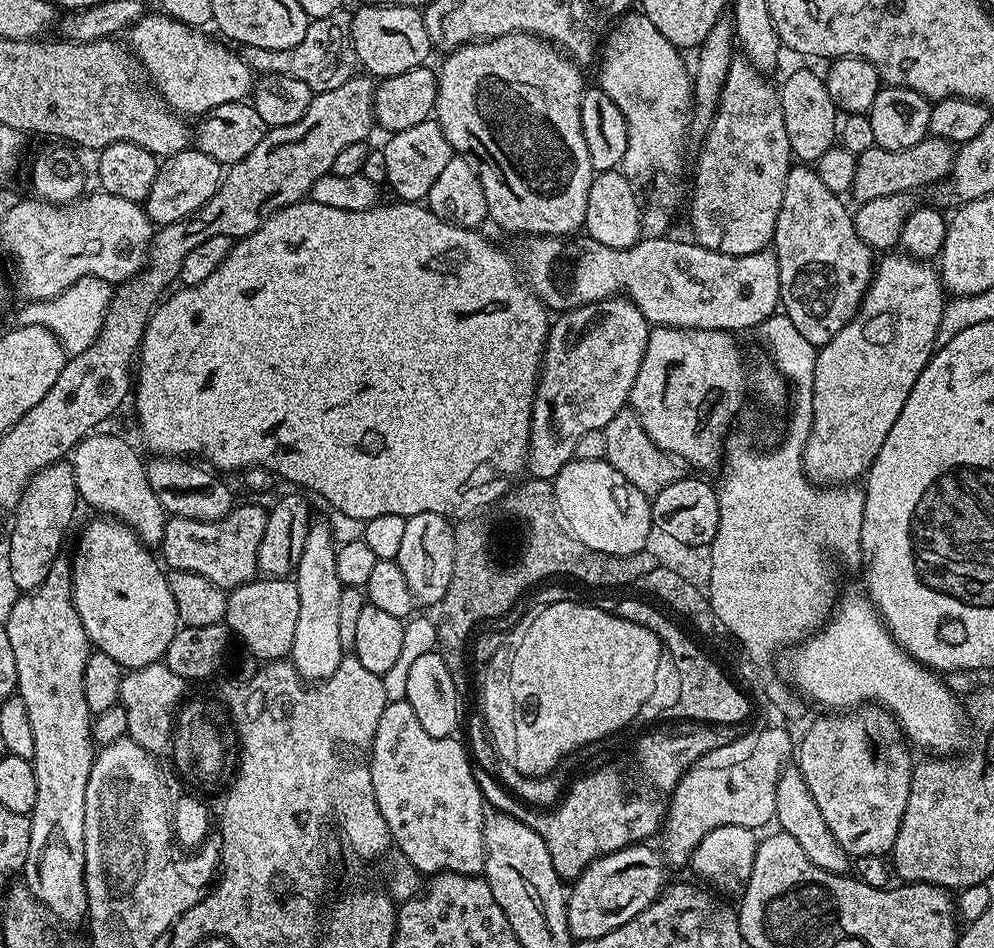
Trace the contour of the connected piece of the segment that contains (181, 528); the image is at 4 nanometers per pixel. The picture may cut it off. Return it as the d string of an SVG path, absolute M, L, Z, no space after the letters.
M237 503L230 514L214 522L169 516L158 552L171 571L202 574L202 578L210 578L214 586L231 590L257 579L260 572L258 546L262 546L267 521L268 508L260 504Z

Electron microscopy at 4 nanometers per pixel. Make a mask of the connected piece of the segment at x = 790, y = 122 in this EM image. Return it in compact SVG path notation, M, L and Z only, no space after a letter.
M800 68L784 81L779 81L782 122L786 122L786 138L790 138L793 157L800 162L814 162L826 154L826 150L838 144L838 109L821 73Z

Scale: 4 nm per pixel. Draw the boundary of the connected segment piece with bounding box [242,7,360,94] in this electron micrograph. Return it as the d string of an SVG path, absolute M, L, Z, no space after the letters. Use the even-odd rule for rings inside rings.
M347 7L340 8L334 14L326 14L326 18L309 20L302 42L298 42L298 46L290 46L290 50L247 46L242 55L253 73L298 78L298 82L306 82L306 86L310 86L314 94L334 90L337 86L342 86L342 82L350 82L350 78L358 75L360 68L360 59L356 57L352 41L352 12Z

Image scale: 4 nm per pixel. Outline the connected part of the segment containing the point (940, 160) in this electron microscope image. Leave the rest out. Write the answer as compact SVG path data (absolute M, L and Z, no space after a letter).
M931 134L906 150L872 147L857 155L851 199L854 198L856 202L865 204L874 198L886 198L886 194L919 193L919 188L928 188L939 180L940 183L947 181L952 174L952 163L955 157L956 148L950 141Z

